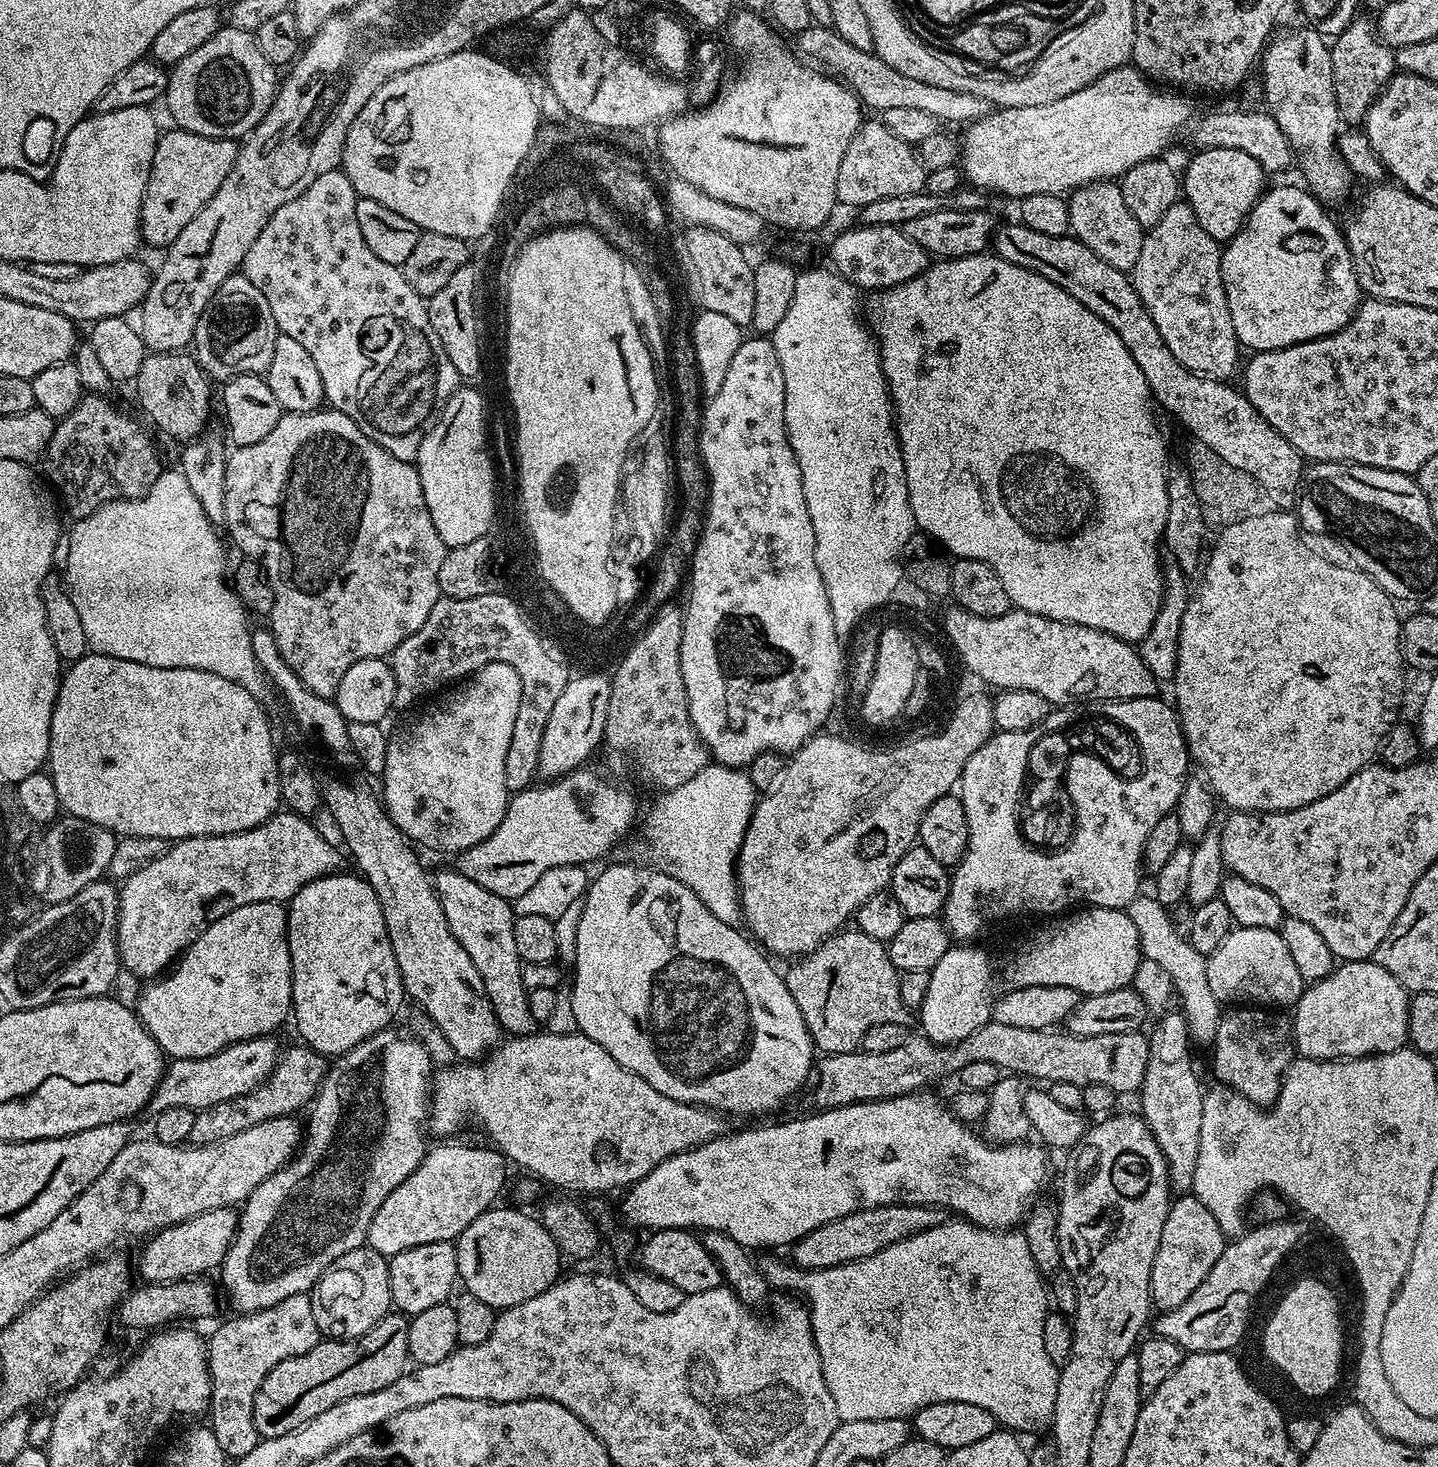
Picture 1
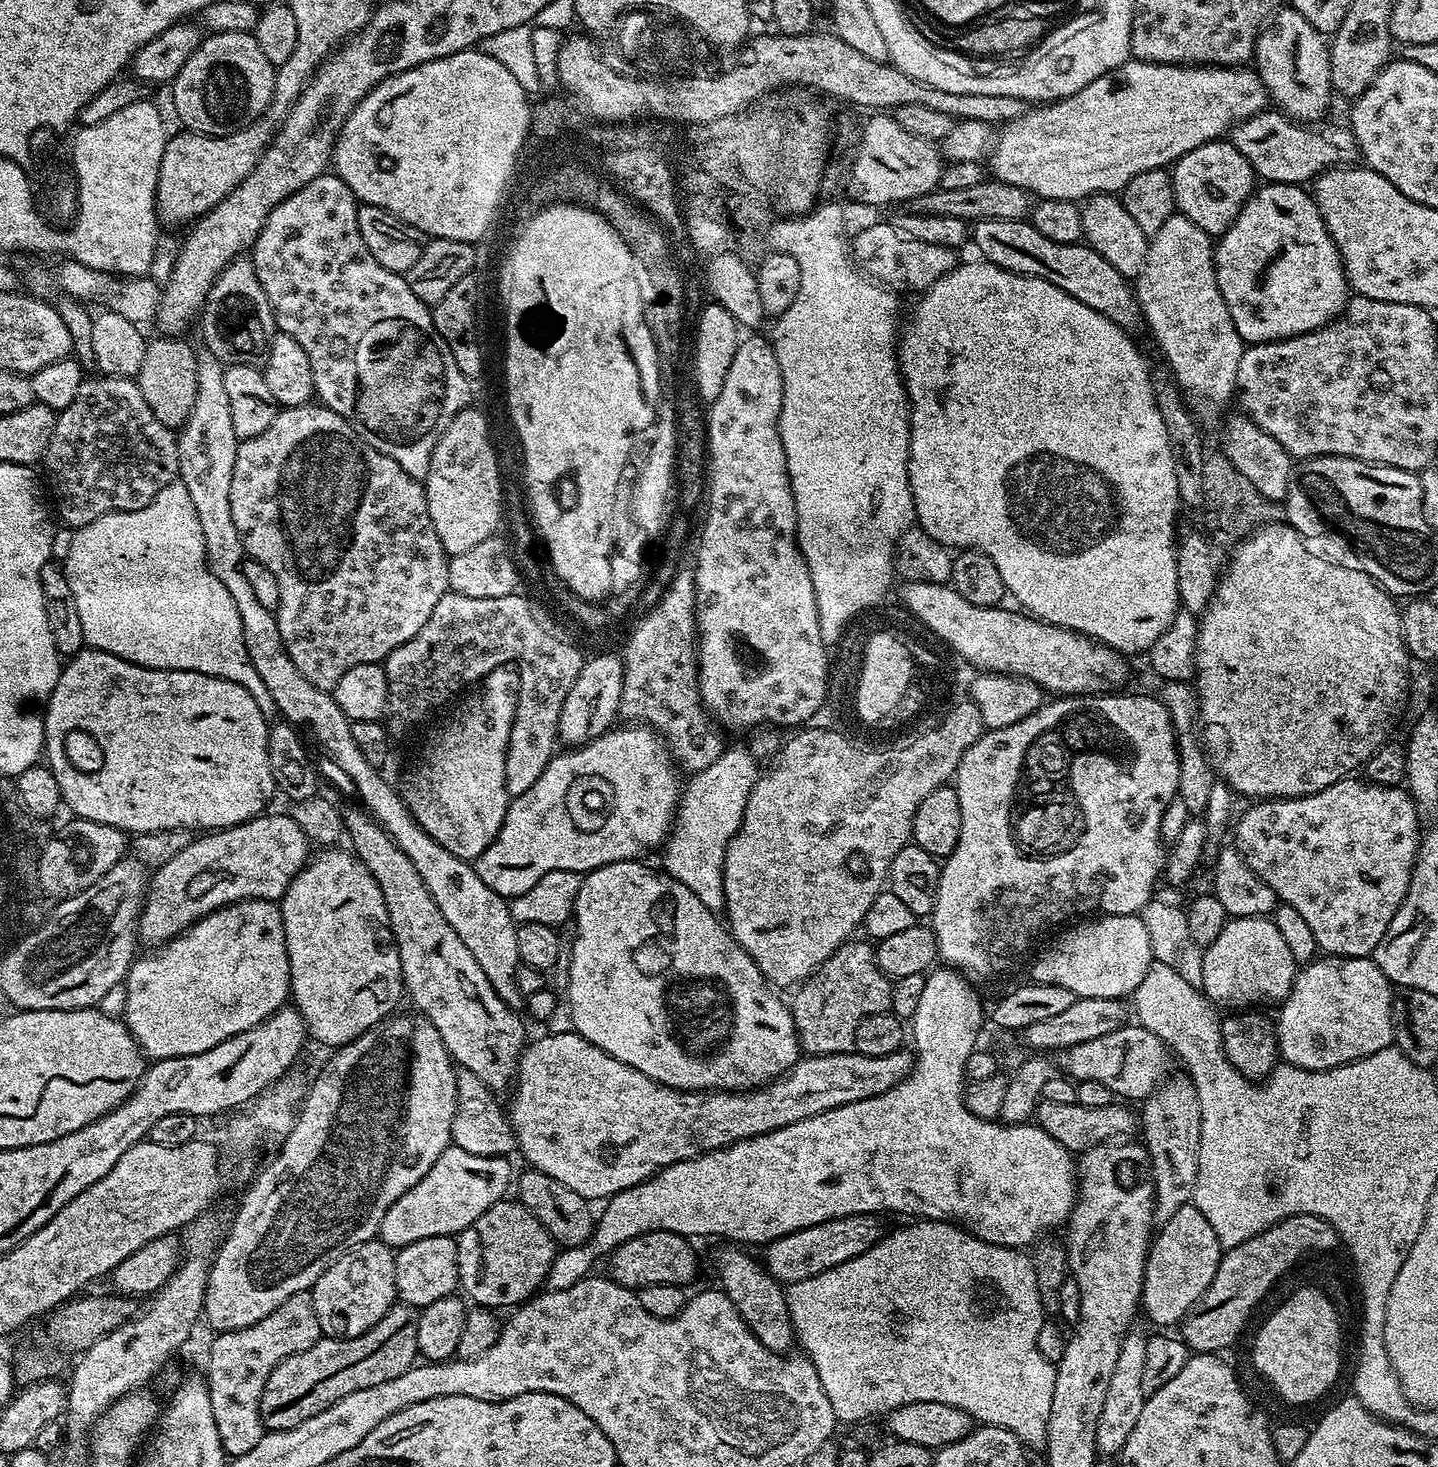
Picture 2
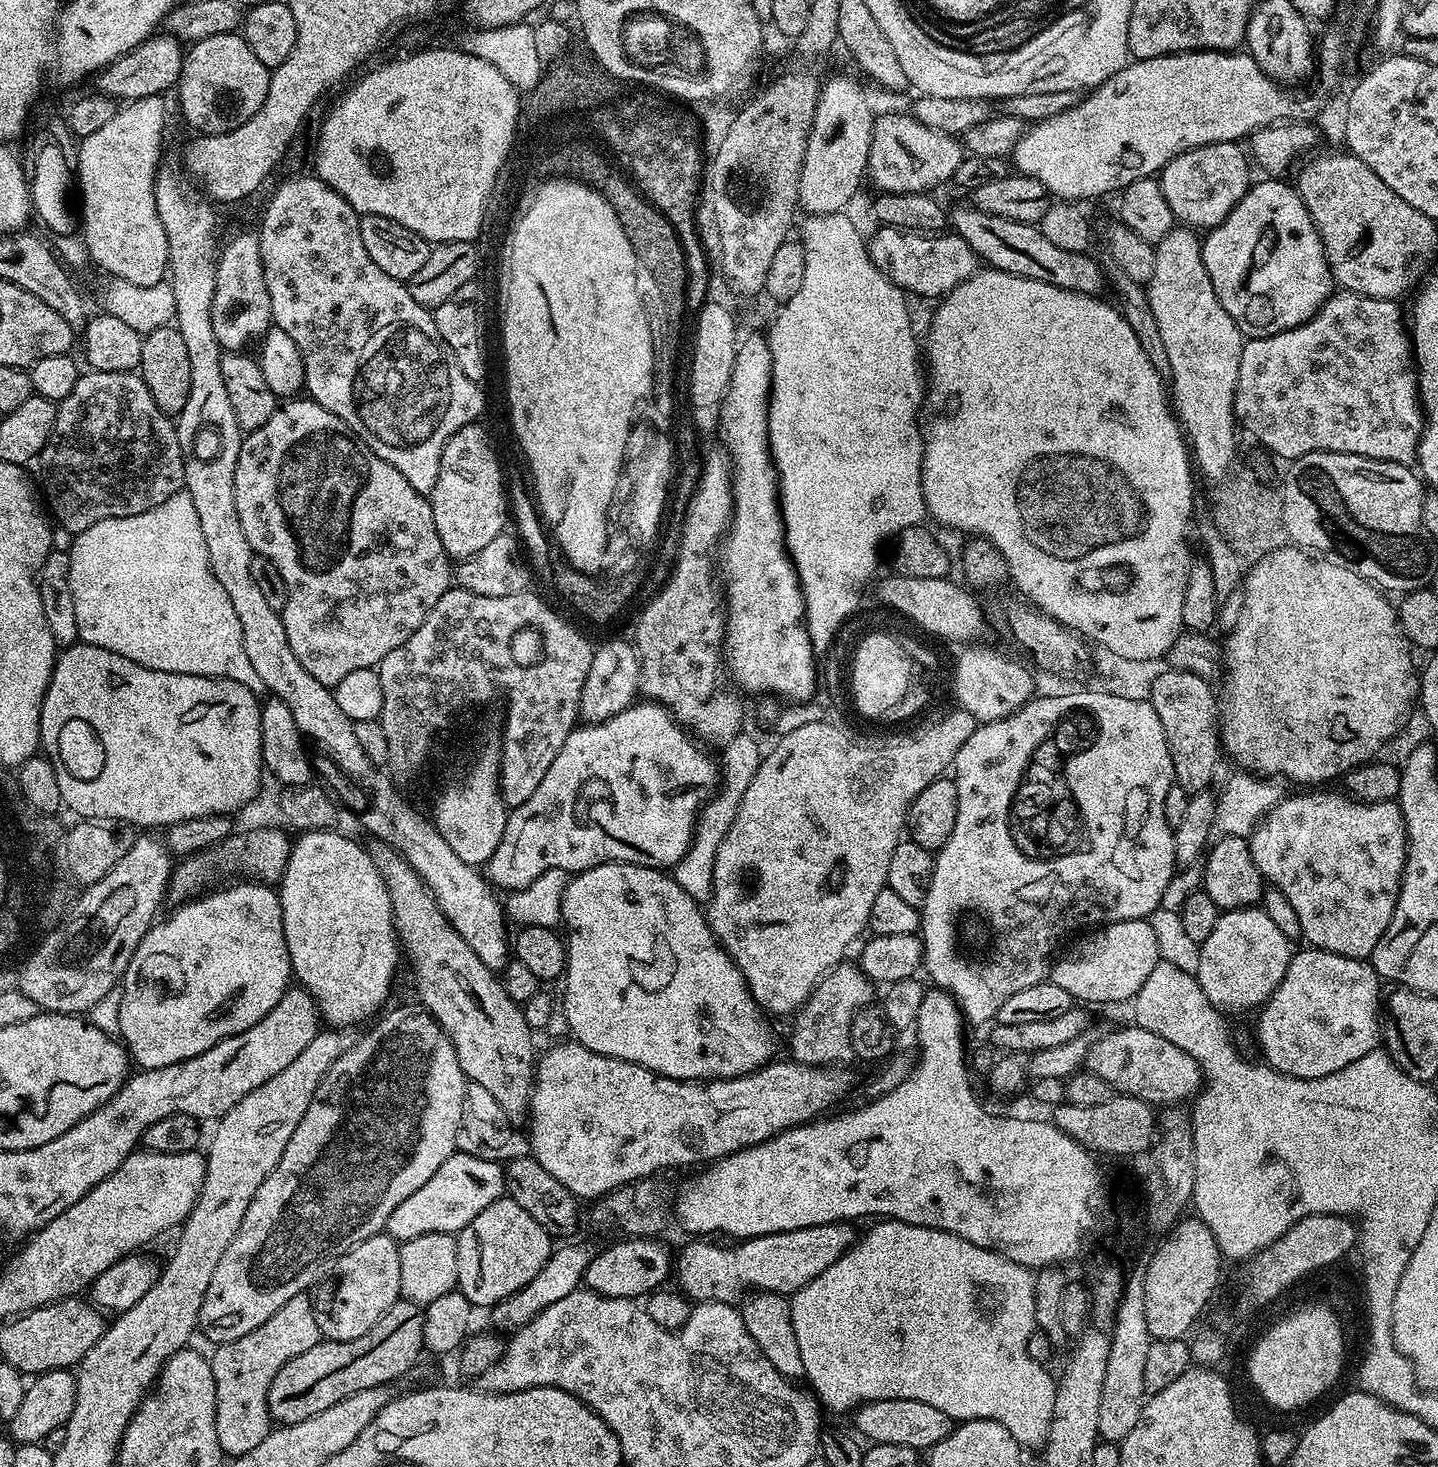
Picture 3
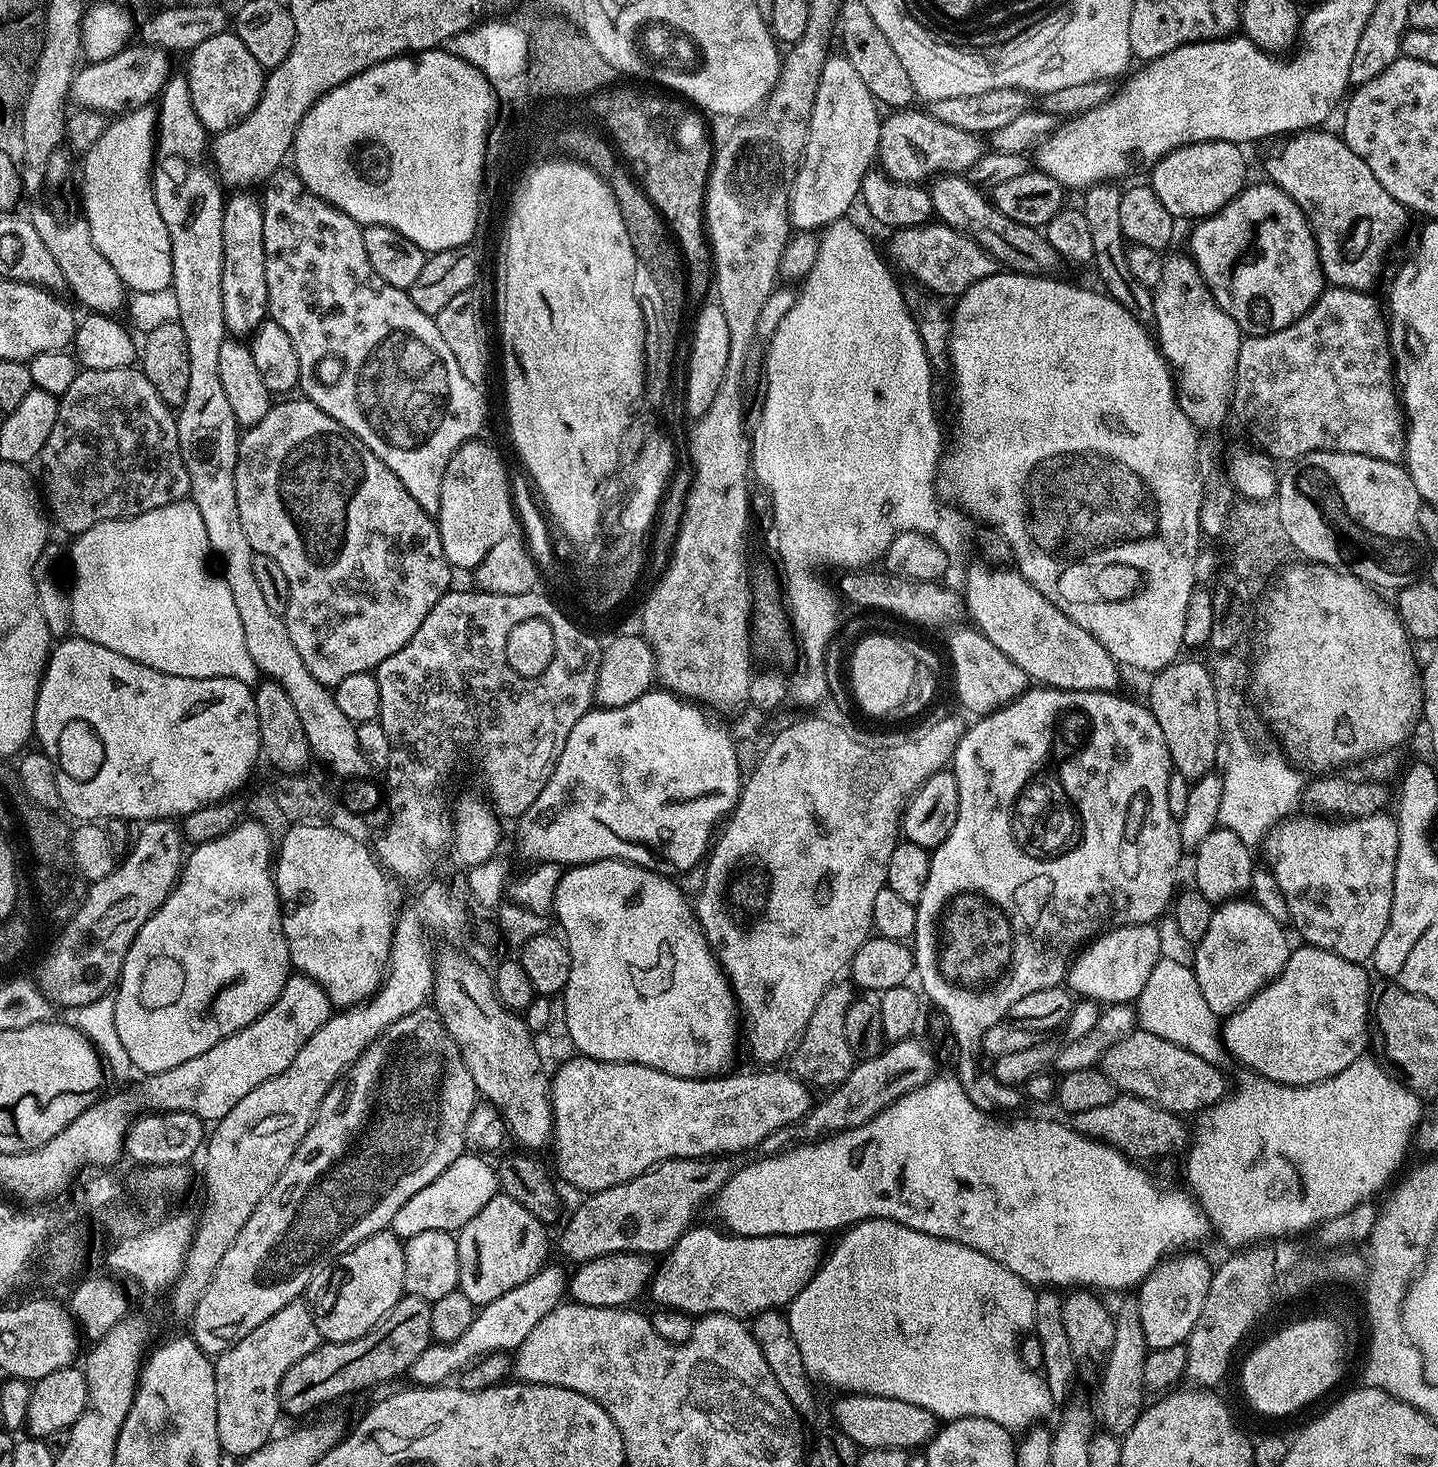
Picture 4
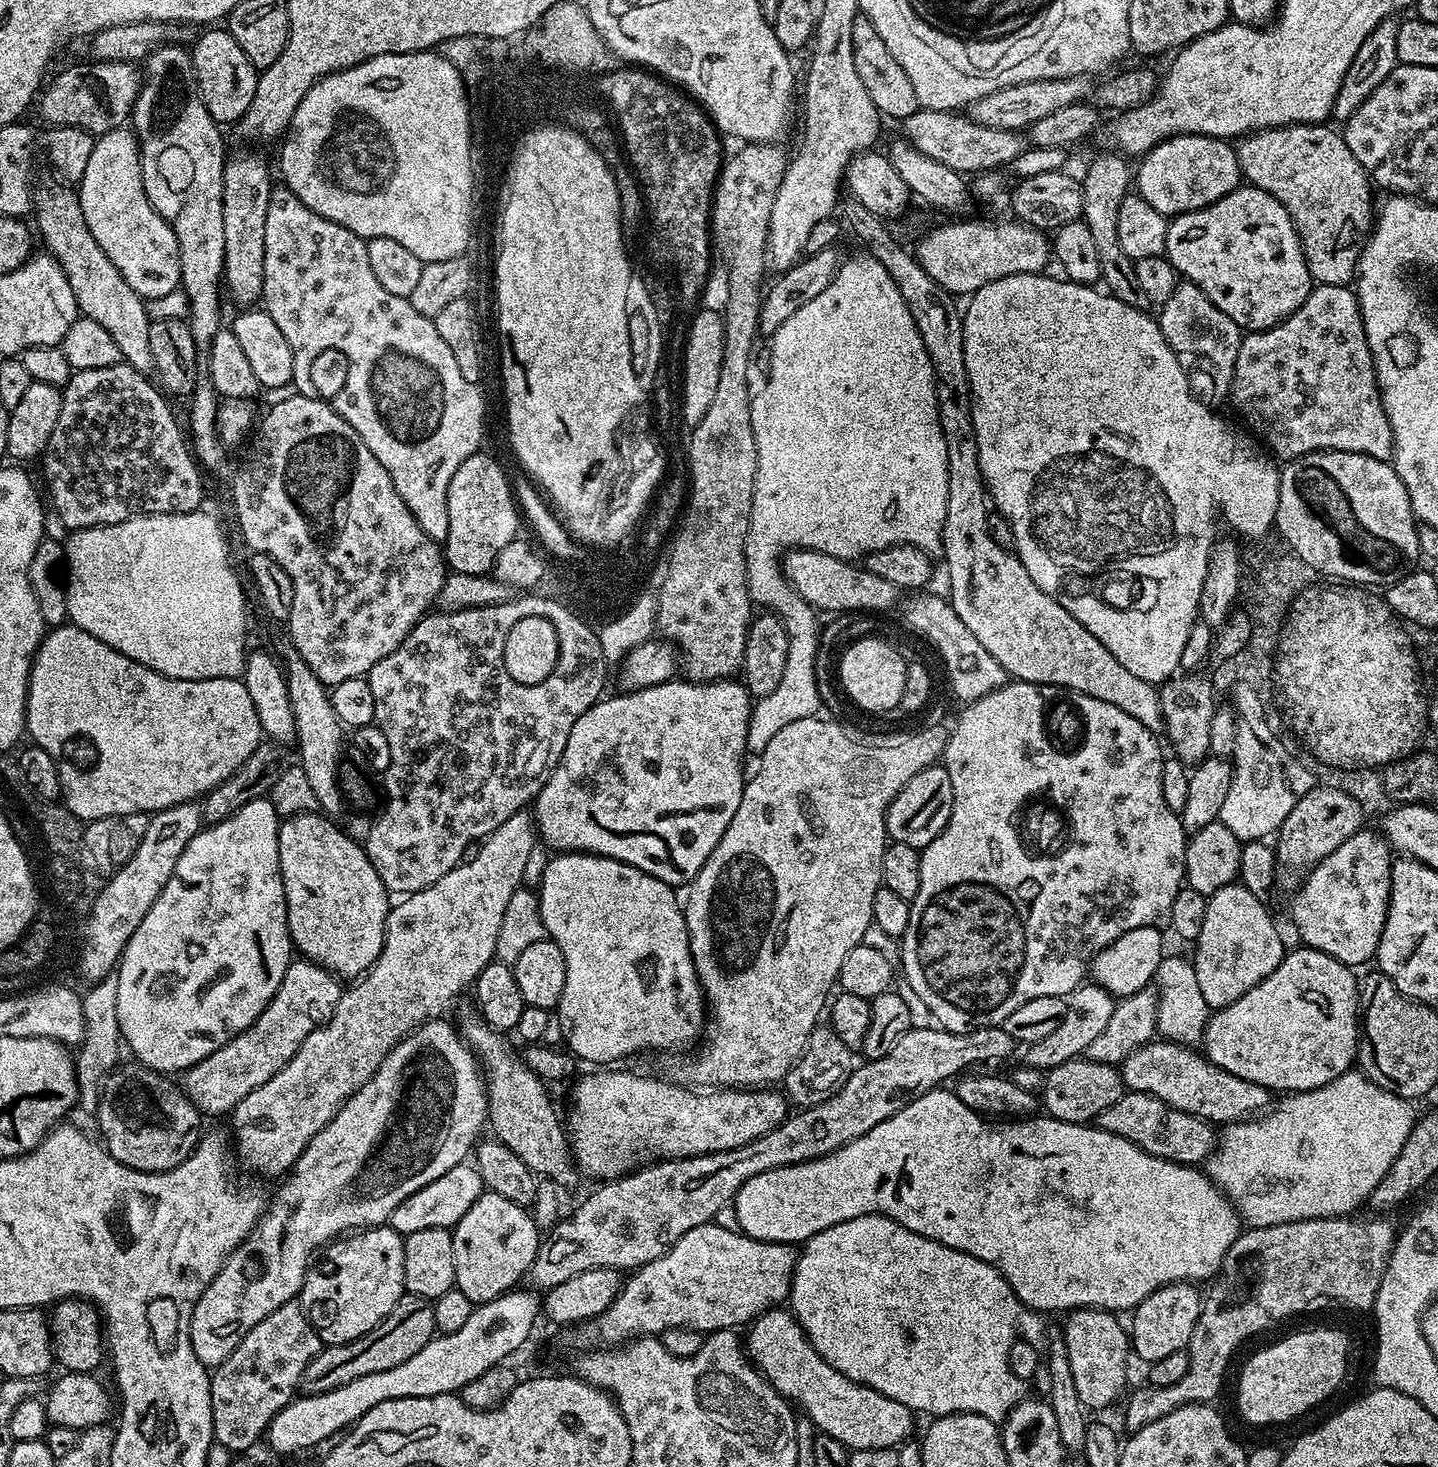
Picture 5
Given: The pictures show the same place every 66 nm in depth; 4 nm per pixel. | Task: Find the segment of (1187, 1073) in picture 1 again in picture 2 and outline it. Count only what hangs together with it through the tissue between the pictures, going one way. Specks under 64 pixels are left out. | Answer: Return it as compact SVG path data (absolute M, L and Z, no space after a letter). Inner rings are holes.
M1184 1074L1169 1077L1141 1103L1139 1121L1143 1143L1152 1164L1155 1182L1155 1210L1157 1225L1165 1224L1175 1211L1191 1203L1197 1182L1198 1142L1200 1141L1201 1110L1197 1090Z

